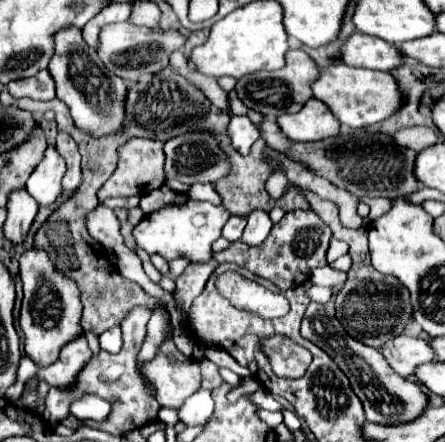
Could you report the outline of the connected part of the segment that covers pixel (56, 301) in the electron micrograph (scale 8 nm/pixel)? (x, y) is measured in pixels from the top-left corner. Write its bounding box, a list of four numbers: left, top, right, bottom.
[20,247,82,365]

